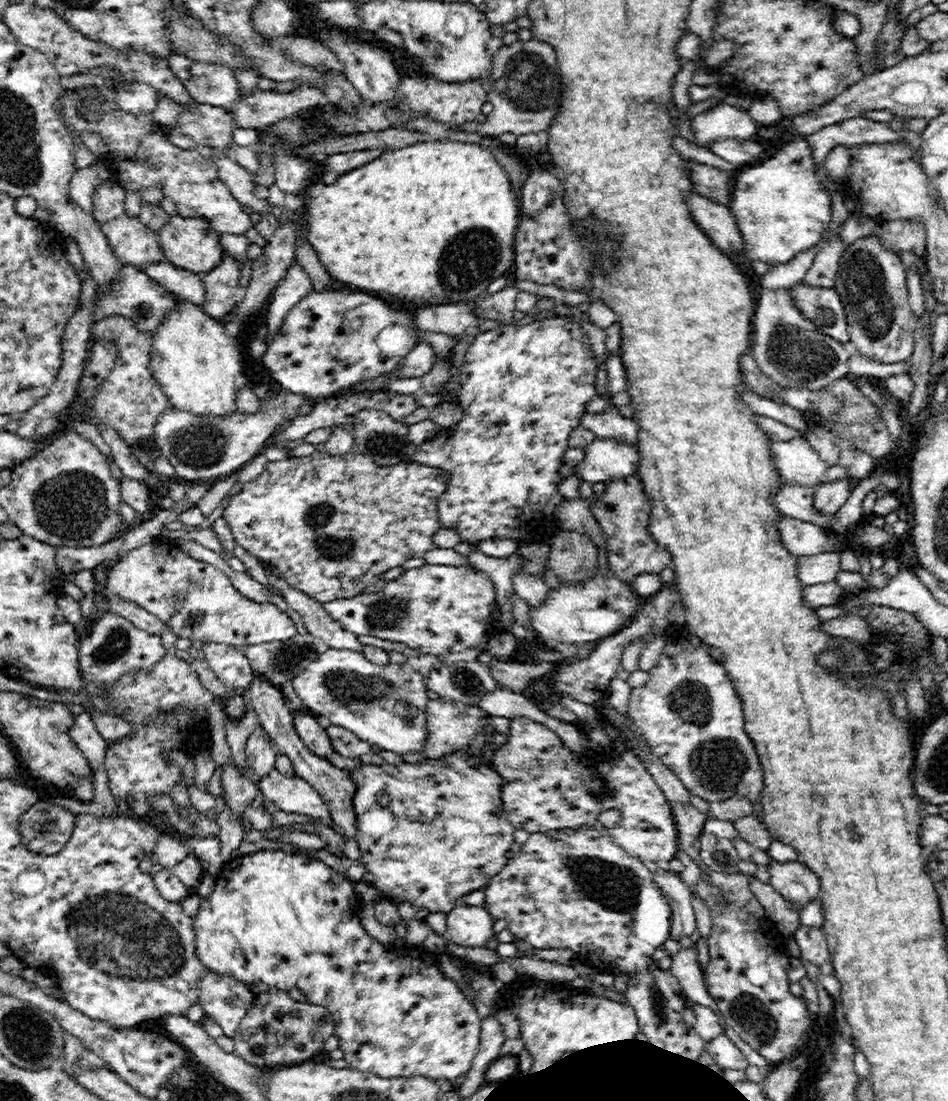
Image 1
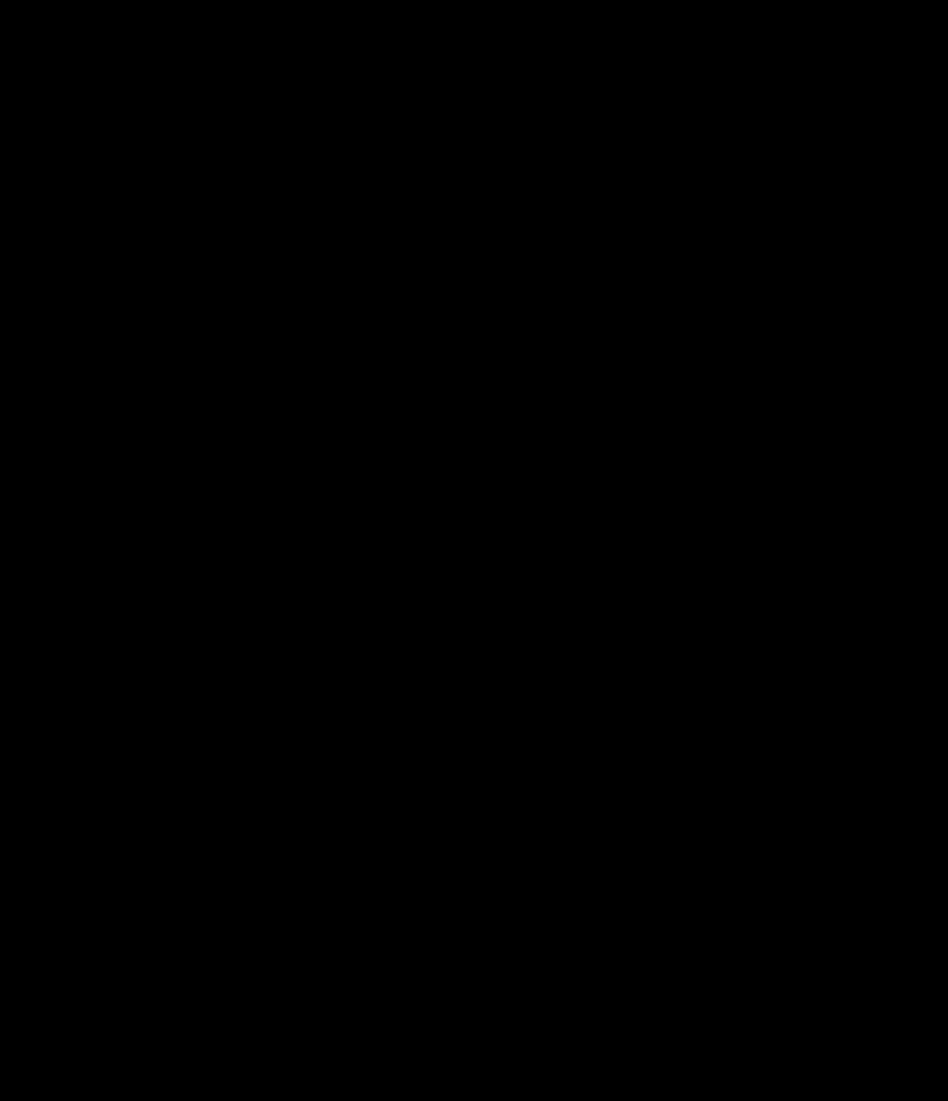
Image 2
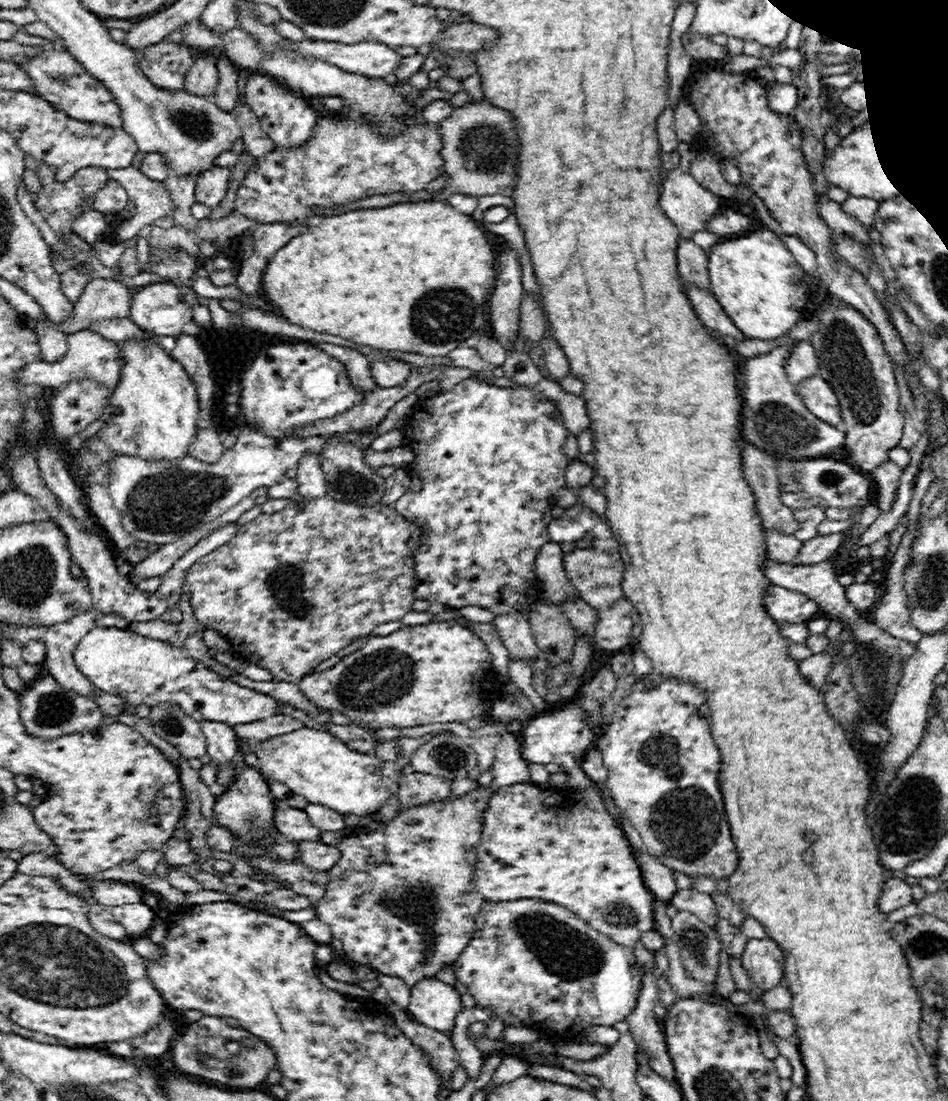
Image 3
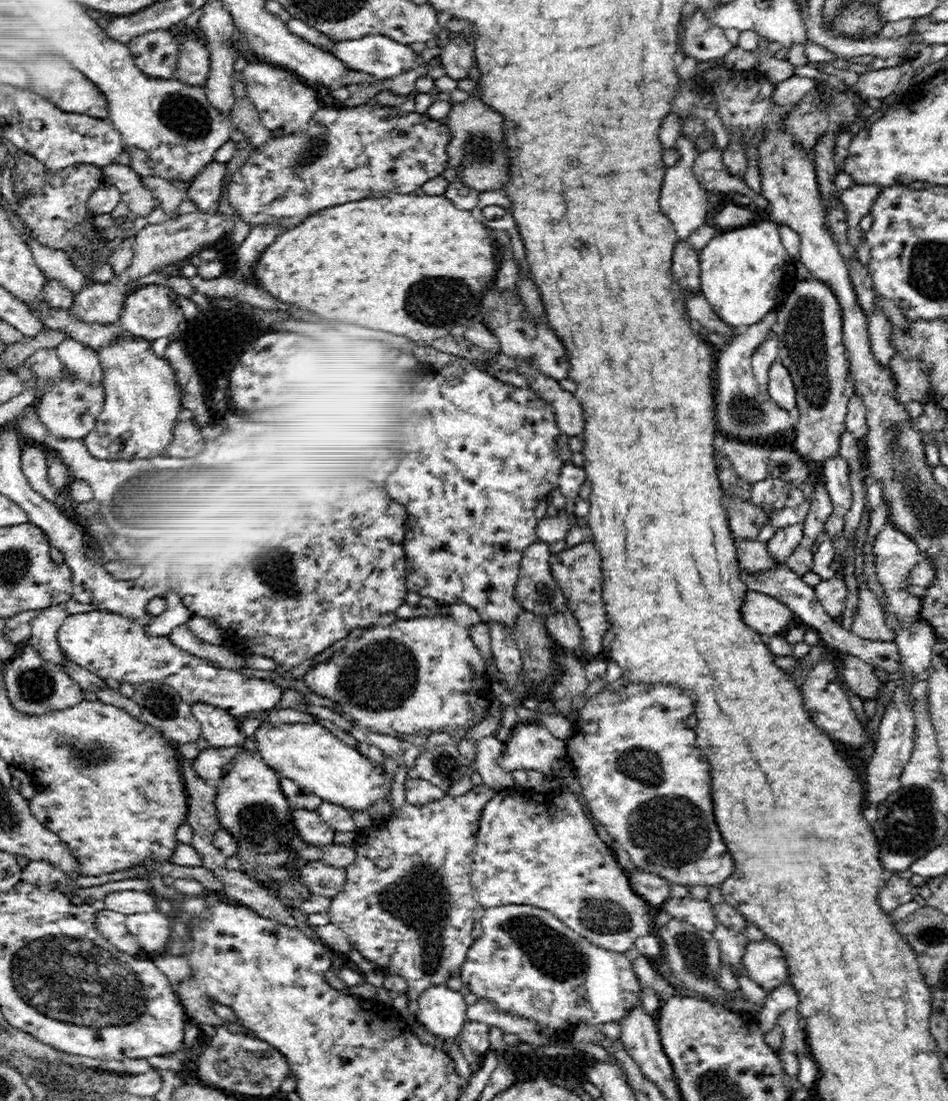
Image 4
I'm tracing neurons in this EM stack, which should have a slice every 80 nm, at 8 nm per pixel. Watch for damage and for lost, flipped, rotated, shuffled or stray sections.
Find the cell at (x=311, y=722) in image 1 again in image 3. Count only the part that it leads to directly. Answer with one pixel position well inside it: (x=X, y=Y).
(x=293, y=824)

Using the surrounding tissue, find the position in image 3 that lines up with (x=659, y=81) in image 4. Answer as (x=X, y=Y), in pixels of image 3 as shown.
(x=658, y=81)

